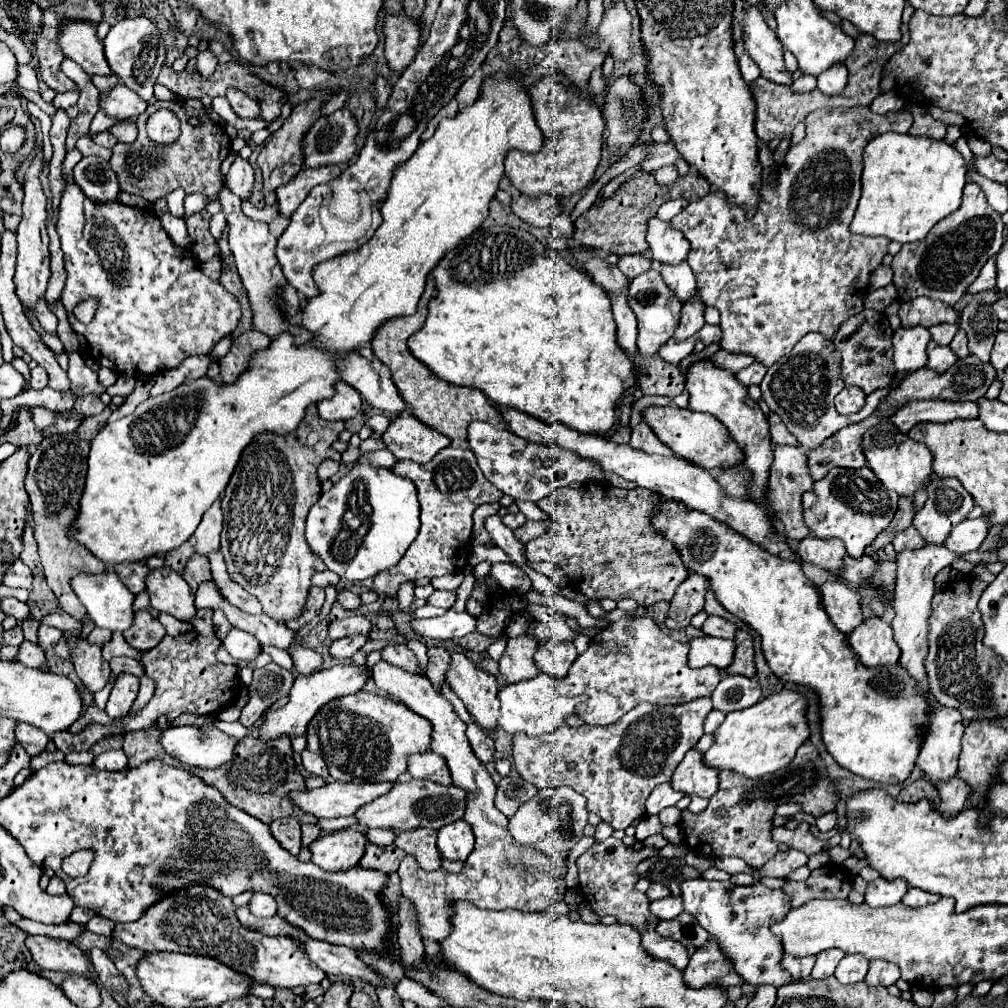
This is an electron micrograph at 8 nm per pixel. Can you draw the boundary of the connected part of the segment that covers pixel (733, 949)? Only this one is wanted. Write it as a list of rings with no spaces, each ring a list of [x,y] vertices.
[[[705,878],[685,880],[681,884],[681,890],[683,890],[685,910],[689,914],[693,914],[697,918],[697,922],[711,936],[717,938],[719,948],[735,964],[735,972],[739,972],[747,984],[751,984],[751,986],[771,984],[771,986],[779,988],[783,984],[795,982],[795,978],[789,972],[783,972],[783,968],[779,966],[779,960],[783,958],[783,944],[779,944],[779,936],[775,936],[771,932],[771,924],[775,924],[775,920],[783,920],[783,916],[787,916],[787,912],[791,910],[791,902],[787,900],[787,894],[783,894],[783,890],[771,890],[771,888],[763,886],[761,882],[755,882],[751,886],[735,886],[731,882],[709,882]]]

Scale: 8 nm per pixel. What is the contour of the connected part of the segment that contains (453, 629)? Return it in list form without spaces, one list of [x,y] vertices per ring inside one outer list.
[[[447,610],[447,614],[443,614],[441,618],[427,618],[427,620],[415,618],[411,626],[415,634],[421,638],[453,640],[453,638],[467,636],[469,632],[475,630],[475,616],[471,616],[469,612]]]

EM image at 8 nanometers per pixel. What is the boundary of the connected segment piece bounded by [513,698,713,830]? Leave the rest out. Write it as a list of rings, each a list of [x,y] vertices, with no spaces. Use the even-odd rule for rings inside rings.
[[[697,698],[695,702],[677,706],[653,706],[643,702],[609,726],[563,726],[555,728],[555,732],[547,732],[547,736],[527,736],[525,732],[517,732],[513,736],[513,762],[523,780],[531,782],[537,788],[569,786],[587,798],[589,812],[595,812],[603,822],[611,824],[613,828],[617,824],[615,830],[625,830],[635,820],[643,818],[645,800],[651,794],[651,790],[671,780],[677,764],[705,734],[703,722],[711,710],[713,706],[709,698]]]

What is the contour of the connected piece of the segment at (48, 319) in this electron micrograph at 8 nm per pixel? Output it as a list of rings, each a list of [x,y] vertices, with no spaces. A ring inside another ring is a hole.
[[[43,300],[43,304],[39,304],[39,316],[37,320],[41,322],[41,326],[47,330],[47,332],[55,332],[57,330],[57,318],[53,312],[47,310],[47,302]]]

